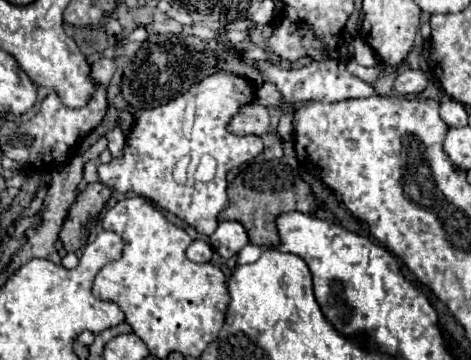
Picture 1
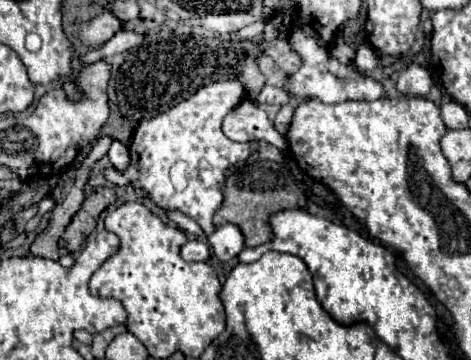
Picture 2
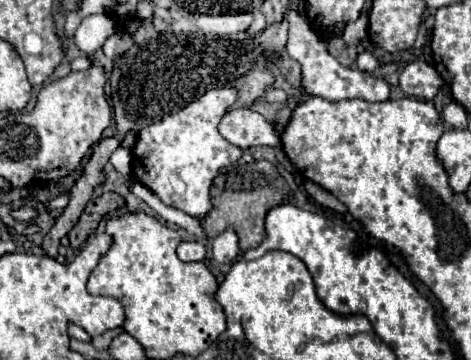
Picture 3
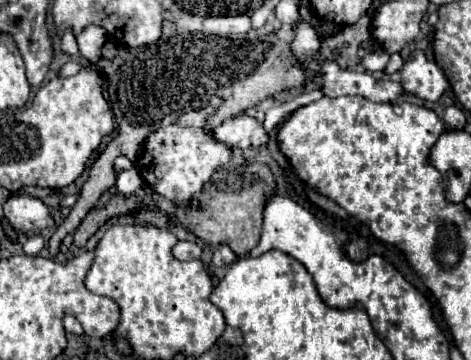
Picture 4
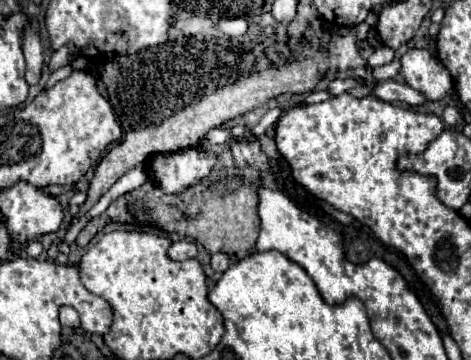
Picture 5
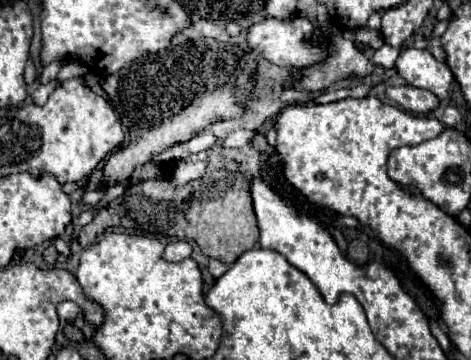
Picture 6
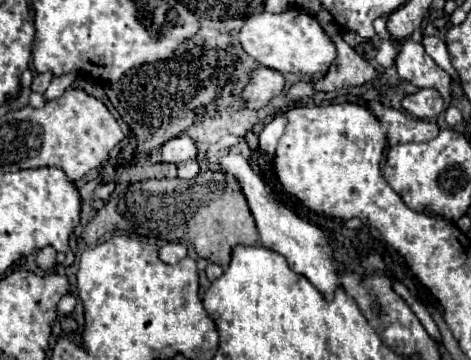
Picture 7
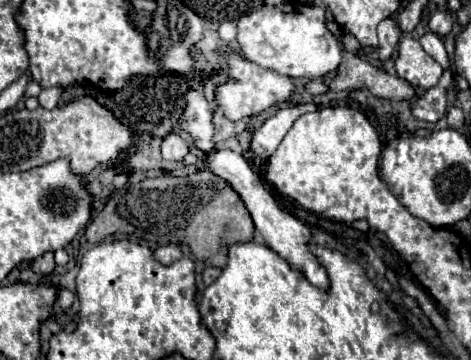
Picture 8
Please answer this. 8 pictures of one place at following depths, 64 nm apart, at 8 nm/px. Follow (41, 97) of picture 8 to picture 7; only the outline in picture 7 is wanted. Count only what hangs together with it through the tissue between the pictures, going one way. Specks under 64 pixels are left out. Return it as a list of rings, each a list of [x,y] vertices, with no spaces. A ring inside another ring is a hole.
[[[64,74],[64,76],[60,76],[60,78],[54,78],[54,80],[50,82],[48,90],[44,92],[44,100],[46,100],[46,102],[52,102],[52,100],[60,98],[60,96],[64,94],[64,90],[74,82],[74,78],[76,78],[76,74]]]

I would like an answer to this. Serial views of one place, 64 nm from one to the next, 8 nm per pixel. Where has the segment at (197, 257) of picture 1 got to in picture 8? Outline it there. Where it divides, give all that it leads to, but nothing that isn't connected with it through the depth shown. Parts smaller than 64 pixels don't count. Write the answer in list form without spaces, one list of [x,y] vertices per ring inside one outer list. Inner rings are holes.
[[[168,244],[168,246],[162,246],[154,252],[154,260],[158,260],[160,264],[172,264],[176,260],[182,258],[182,250],[176,246],[176,244]]]

